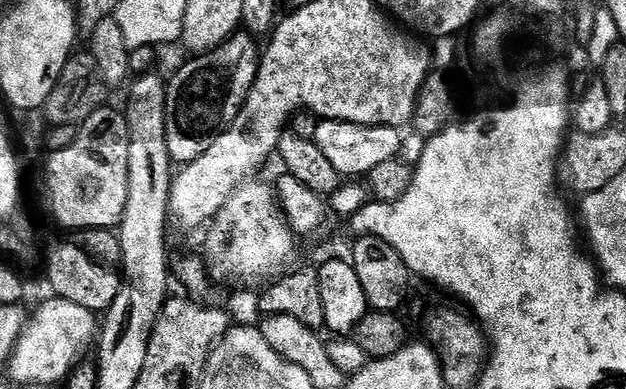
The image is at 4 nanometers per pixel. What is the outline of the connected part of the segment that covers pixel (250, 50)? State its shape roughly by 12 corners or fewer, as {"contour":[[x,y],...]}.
{"contour":[[231,35],[167,84],[166,145],[192,163],[238,117],[260,71]]}

